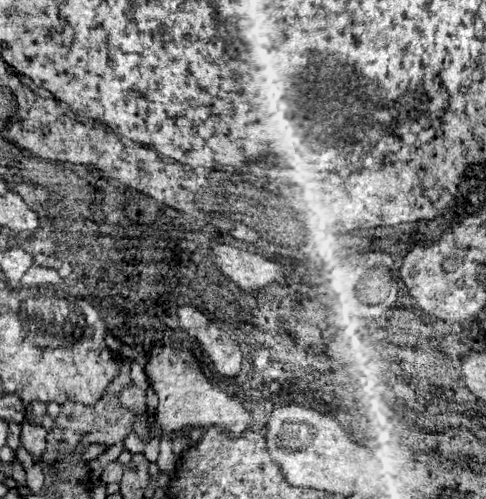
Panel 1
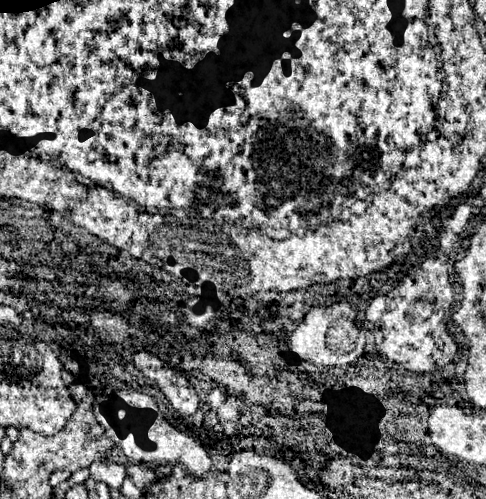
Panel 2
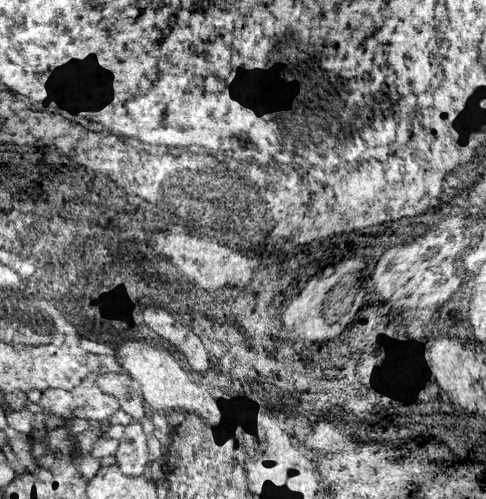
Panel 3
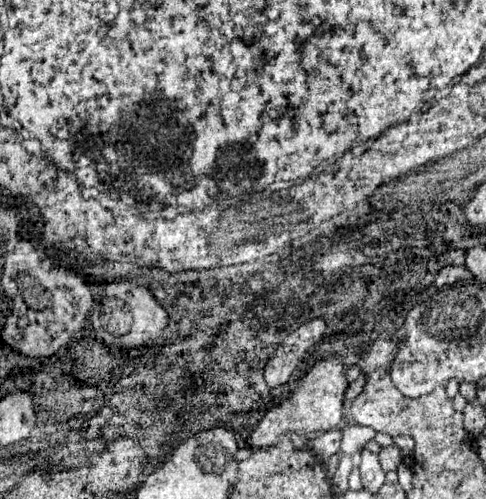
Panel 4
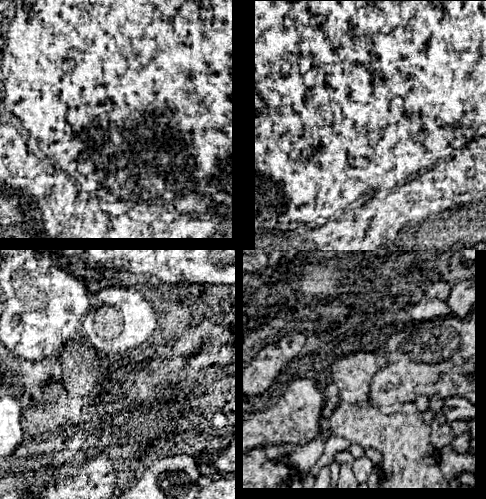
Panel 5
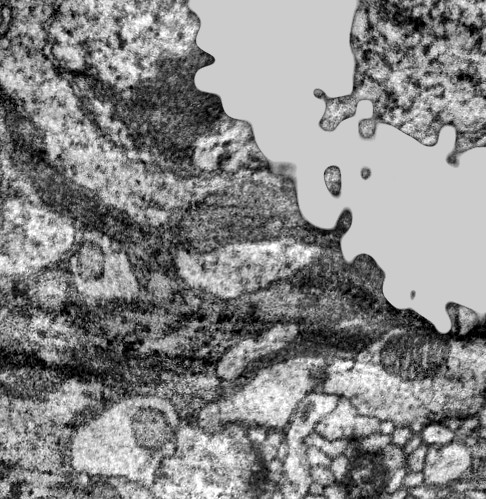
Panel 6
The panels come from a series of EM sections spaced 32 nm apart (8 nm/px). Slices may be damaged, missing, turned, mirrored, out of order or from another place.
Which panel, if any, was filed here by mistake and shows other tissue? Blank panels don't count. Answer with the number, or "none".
none

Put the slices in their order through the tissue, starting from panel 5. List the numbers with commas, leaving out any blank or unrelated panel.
5, 4, 2, 1, 3, 6

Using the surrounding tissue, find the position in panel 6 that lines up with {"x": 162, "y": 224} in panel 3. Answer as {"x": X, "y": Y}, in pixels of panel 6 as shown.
{"x": 295, "y": 241}

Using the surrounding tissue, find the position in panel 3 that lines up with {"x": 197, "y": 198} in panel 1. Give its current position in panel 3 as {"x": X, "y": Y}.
{"x": 162, "y": 186}

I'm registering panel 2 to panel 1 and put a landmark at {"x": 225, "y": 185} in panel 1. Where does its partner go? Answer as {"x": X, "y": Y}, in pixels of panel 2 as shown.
{"x": 178, "y": 228}

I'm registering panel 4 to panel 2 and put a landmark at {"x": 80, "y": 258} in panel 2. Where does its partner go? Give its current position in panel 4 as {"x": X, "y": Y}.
{"x": 372, "y": 223}

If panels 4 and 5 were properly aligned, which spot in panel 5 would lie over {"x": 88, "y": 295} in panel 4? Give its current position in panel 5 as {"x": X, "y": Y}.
{"x": 84, "y": 300}

